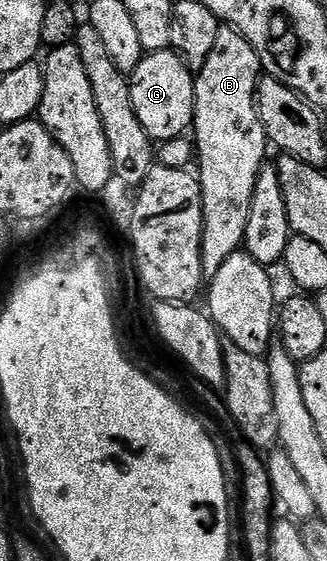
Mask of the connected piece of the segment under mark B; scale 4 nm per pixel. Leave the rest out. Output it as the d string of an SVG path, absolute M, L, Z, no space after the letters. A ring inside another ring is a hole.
M222 26L218 38L214 41L214 50L210 58L195 73L196 77L196 113L192 119L194 135L194 156L200 160L198 179L202 190L202 210L204 211L204 229L202 230L202 270L205 277L211 278L226 263L230 254L241 251L246 234L246 222L250 218L250 202L254 202L254 186L258 174L265 168L264 155L270 152L268 135L258 118L256 109L256 85L262 79L260 59L246 42L246 38L235 28Z

